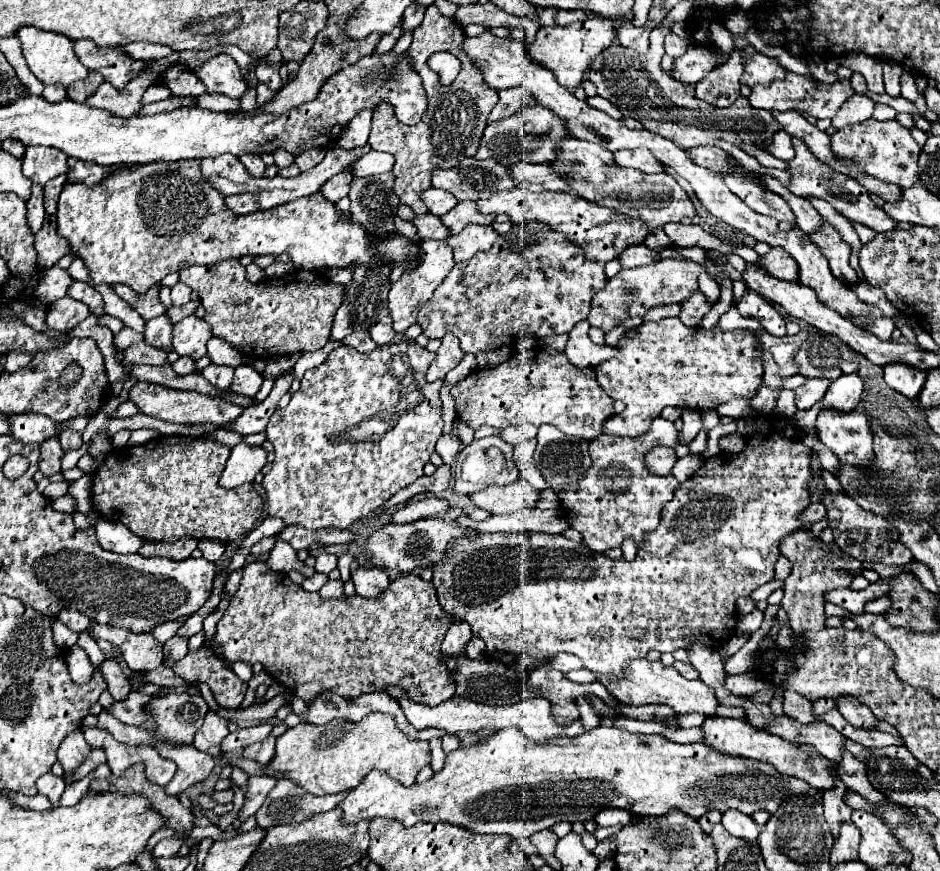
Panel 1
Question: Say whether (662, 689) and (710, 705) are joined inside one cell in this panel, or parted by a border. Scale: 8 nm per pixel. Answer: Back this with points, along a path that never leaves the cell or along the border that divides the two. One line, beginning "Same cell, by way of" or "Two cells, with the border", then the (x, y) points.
Same cell, by way of (666, 690)

